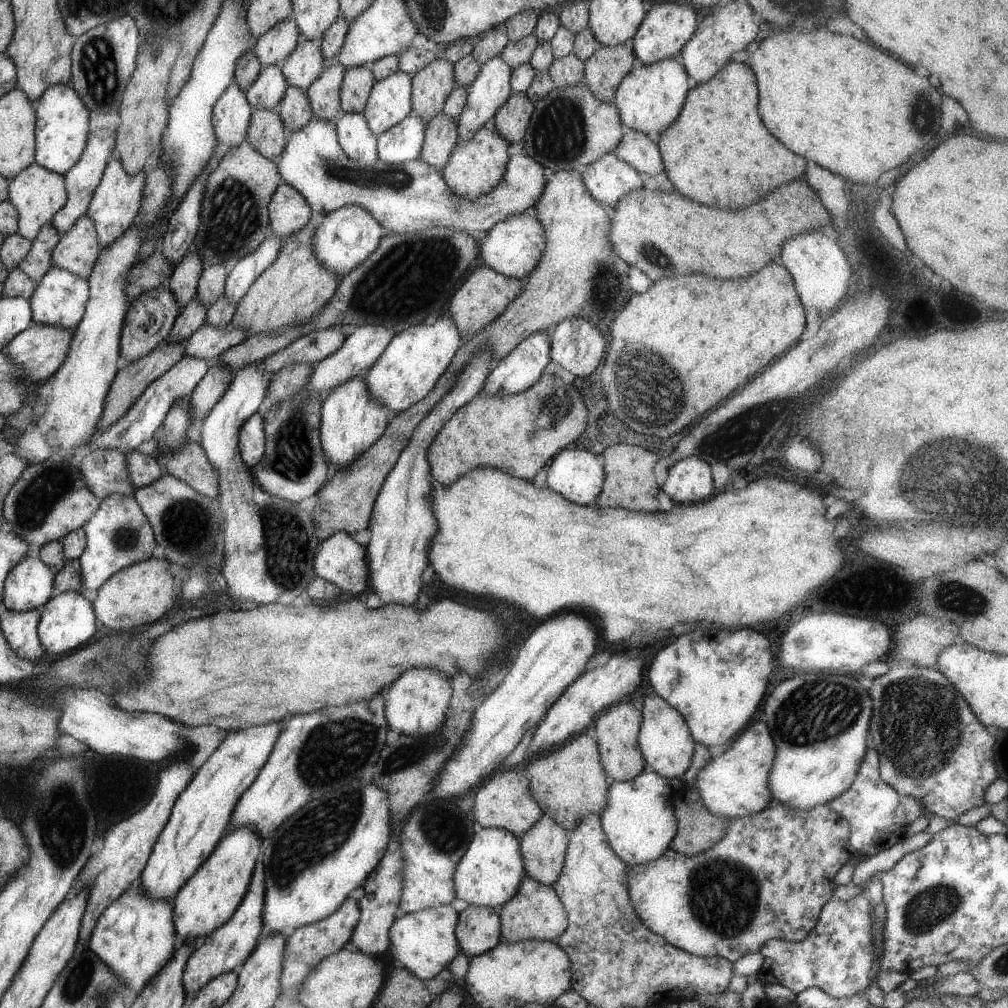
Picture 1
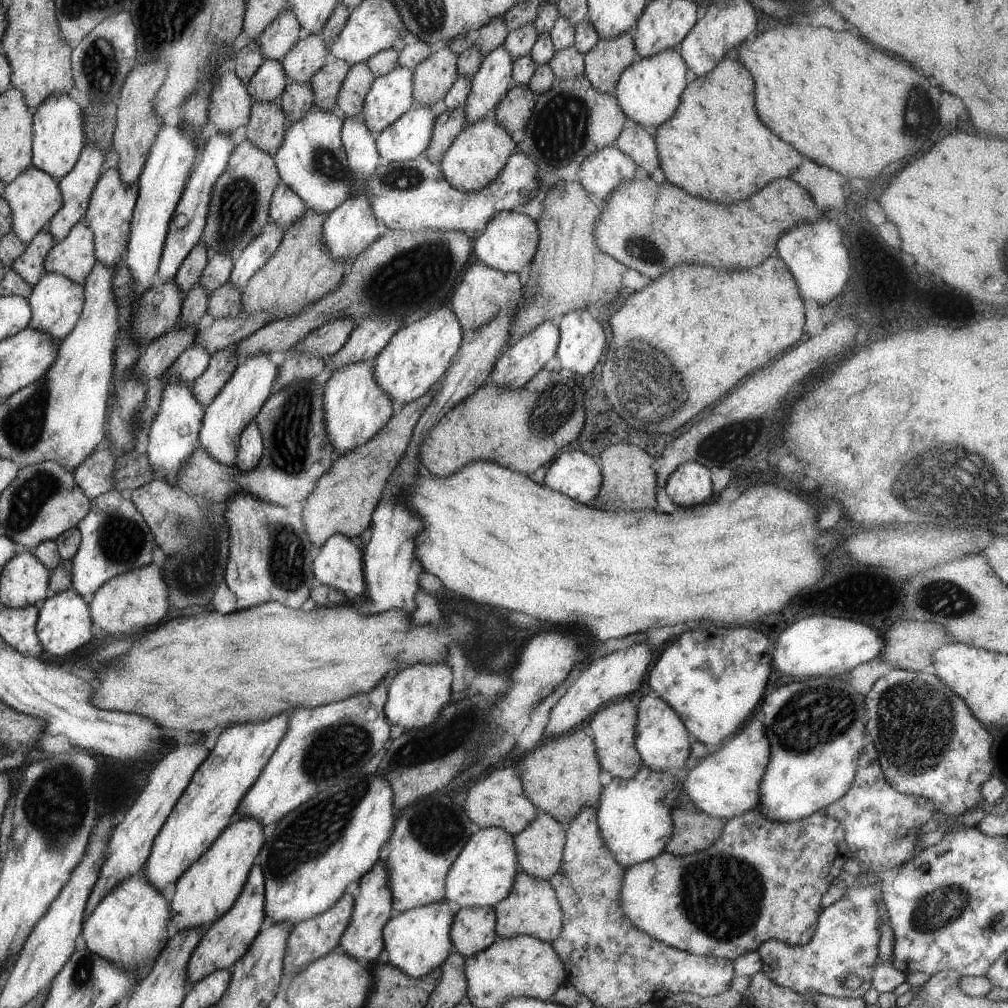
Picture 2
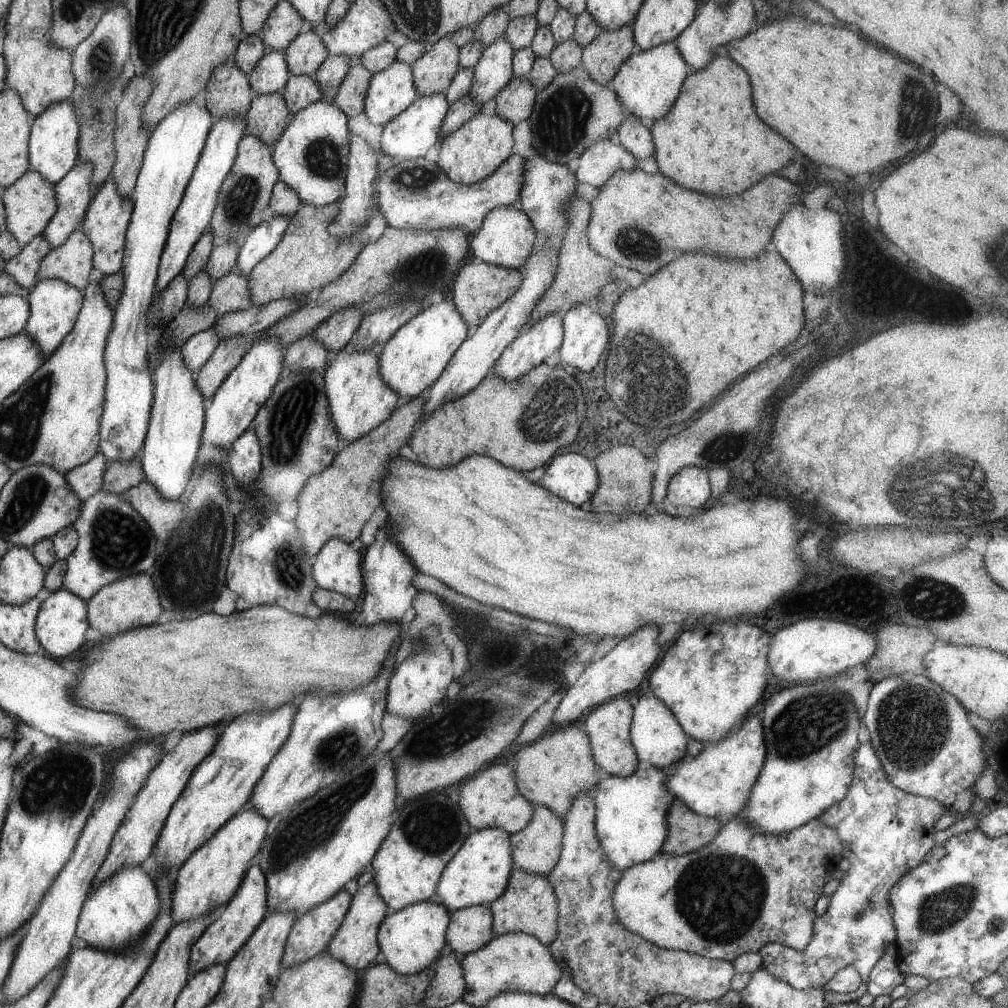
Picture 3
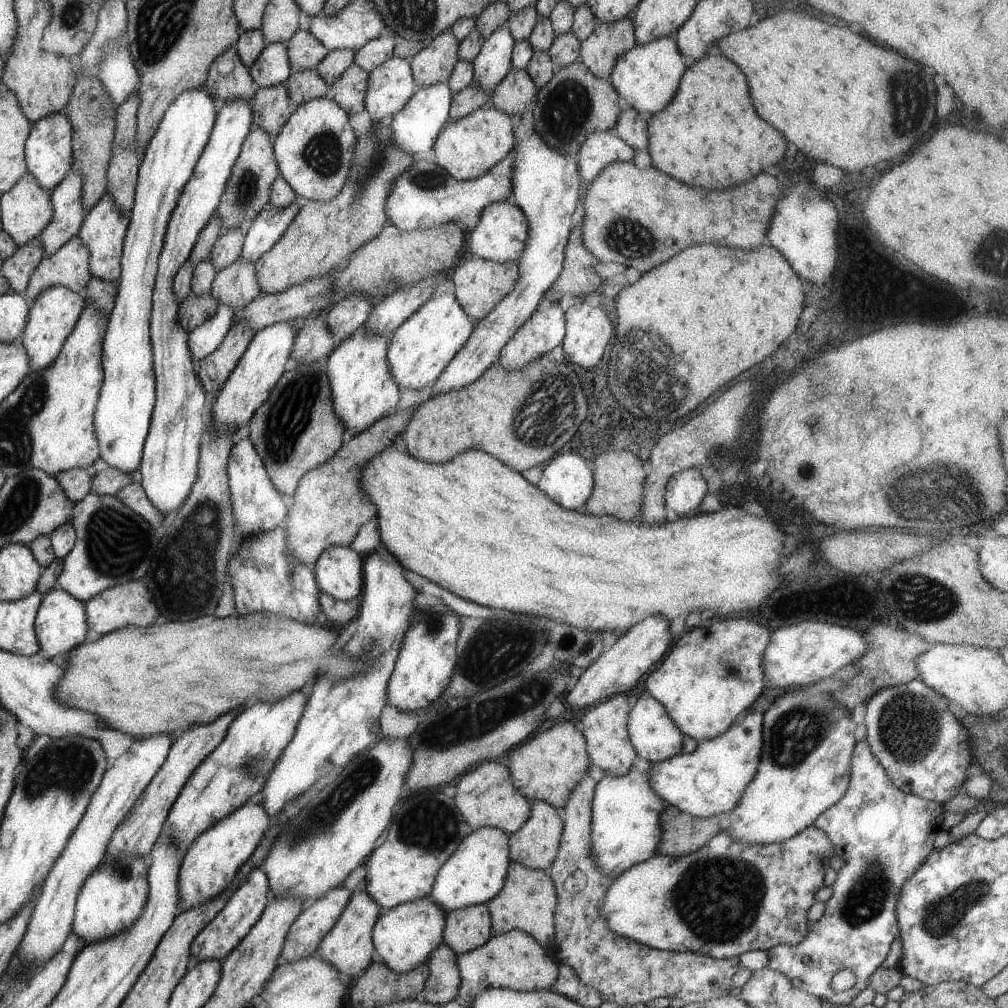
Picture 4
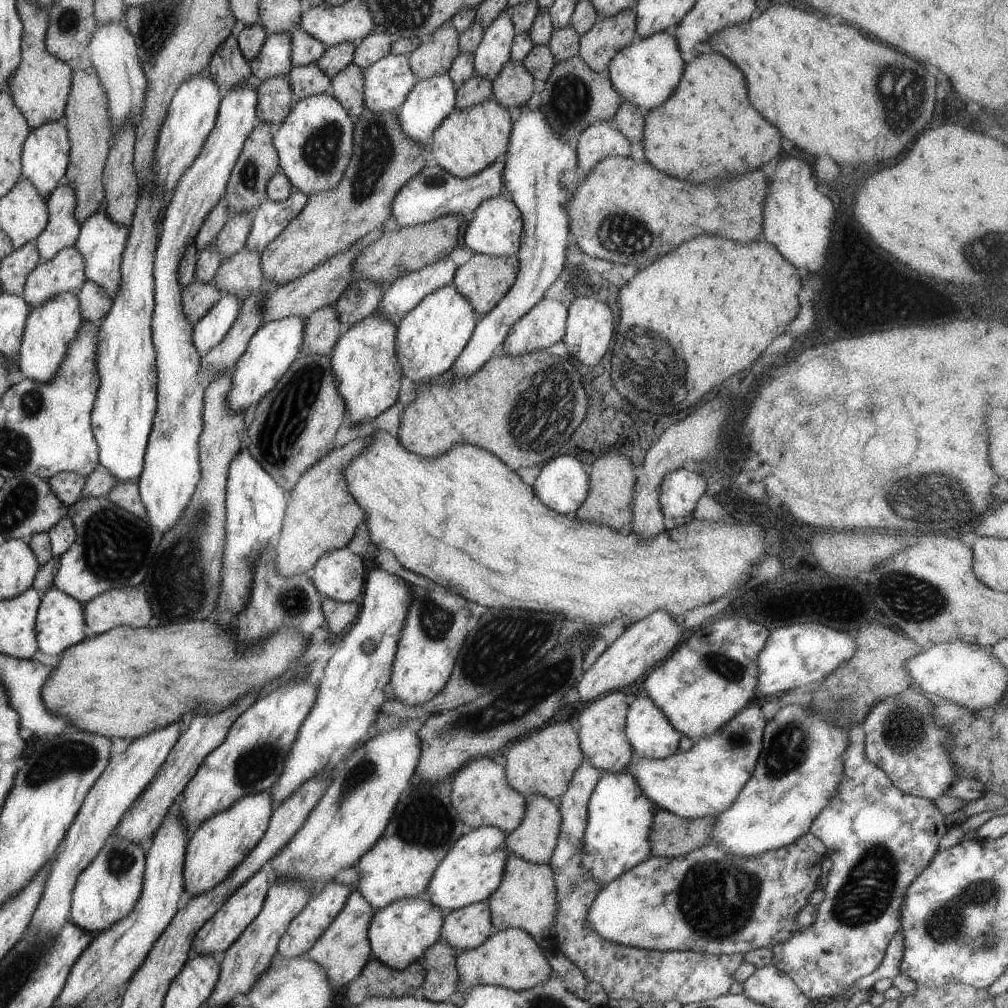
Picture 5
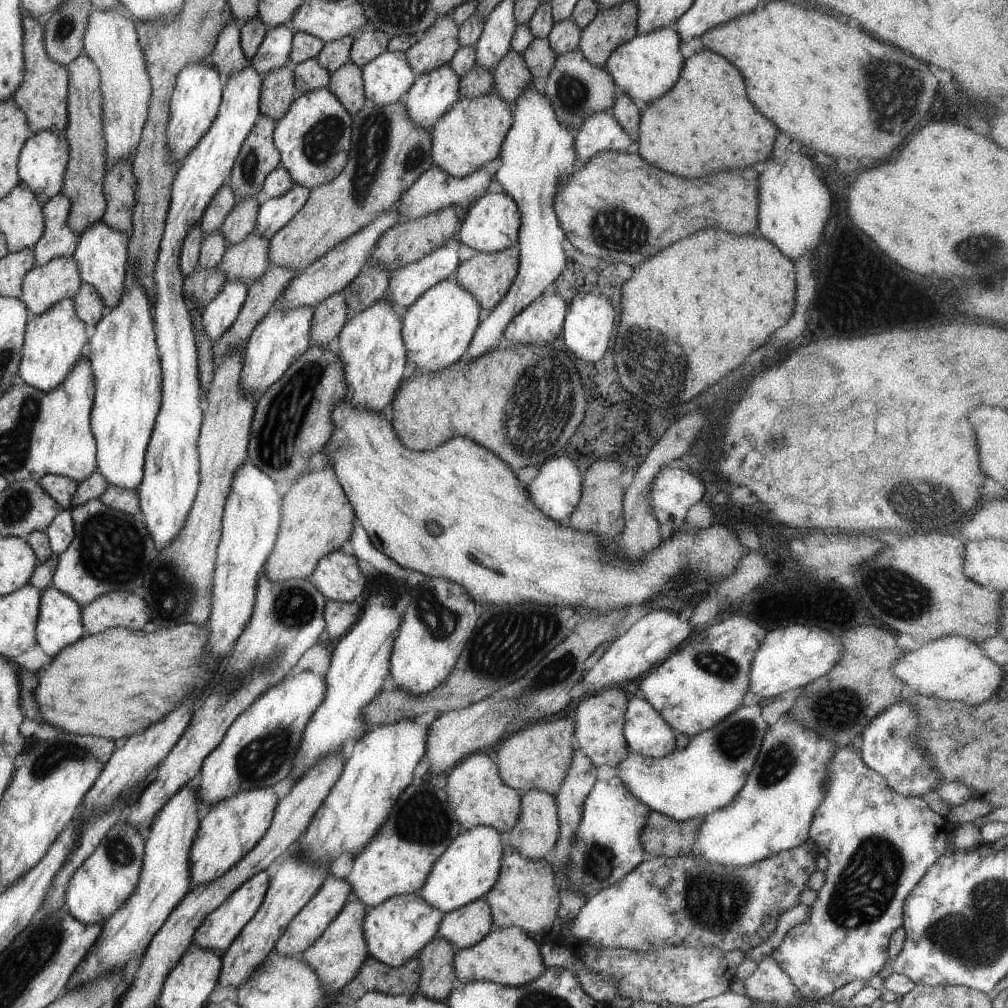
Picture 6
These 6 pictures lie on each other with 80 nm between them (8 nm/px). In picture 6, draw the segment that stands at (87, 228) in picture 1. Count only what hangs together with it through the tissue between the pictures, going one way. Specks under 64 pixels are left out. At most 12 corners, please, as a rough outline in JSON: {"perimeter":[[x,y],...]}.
{"perimeter":[[74,255],[36,264],[19,299],[31,316],[73,299],[83,283]]}

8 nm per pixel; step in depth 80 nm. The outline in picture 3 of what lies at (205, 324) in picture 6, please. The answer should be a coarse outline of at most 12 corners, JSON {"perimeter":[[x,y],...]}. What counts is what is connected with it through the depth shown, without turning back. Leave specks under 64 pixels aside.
{"perimeter":[[215,325],[196,332],[181,348],[196,376],[214,355],[220,338]]}

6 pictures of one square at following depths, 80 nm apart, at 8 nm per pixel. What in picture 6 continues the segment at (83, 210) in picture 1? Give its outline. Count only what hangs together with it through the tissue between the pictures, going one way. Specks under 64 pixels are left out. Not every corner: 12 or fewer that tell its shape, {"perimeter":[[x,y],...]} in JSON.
{"perimeter":[[70,197],[42,205],[46,233],[35,262],[74,255],[79,236],[70,225]]}

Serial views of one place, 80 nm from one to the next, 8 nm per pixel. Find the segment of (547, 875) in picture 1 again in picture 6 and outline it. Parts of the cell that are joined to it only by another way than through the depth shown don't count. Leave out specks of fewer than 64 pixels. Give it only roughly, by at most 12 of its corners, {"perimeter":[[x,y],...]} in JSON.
{"perimeter":[[522,793],[521,813],[503,844],[546,859],[557,843],[555,796]]}

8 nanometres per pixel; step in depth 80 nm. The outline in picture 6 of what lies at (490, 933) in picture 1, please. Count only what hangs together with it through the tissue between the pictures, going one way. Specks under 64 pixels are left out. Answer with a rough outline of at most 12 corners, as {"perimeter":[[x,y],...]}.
{"perimeter":[[482,898],[445,913],[437,935],[457,949],[493,929]]}

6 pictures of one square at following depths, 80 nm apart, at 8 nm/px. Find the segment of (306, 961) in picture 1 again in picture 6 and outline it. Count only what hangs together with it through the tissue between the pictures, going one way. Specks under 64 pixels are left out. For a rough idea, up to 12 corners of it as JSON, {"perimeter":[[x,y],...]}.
{"perimeter":[[331,872],[296,913],[275,951],[300,957],[347,903],[349,882]]}

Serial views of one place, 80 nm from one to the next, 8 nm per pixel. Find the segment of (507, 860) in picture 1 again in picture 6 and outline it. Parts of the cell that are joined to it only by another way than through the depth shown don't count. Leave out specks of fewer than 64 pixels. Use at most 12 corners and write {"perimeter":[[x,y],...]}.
{"perimeter":[[462,831],[418,894],[449,913],[494,888],[504,835]]}

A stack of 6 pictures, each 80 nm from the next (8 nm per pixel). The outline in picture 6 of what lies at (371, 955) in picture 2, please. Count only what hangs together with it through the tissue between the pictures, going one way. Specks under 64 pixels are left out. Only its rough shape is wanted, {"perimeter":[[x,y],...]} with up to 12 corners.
{"perimeter":[[347,901],[300,956],[332,995],[370,958],[367,906]]}

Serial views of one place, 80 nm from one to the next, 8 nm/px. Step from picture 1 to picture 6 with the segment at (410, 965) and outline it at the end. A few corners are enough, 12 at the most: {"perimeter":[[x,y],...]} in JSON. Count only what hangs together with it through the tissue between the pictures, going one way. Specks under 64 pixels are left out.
{"perimeter":[[419,894],[367,908],[370,957],[416,959],[444,915]]}

